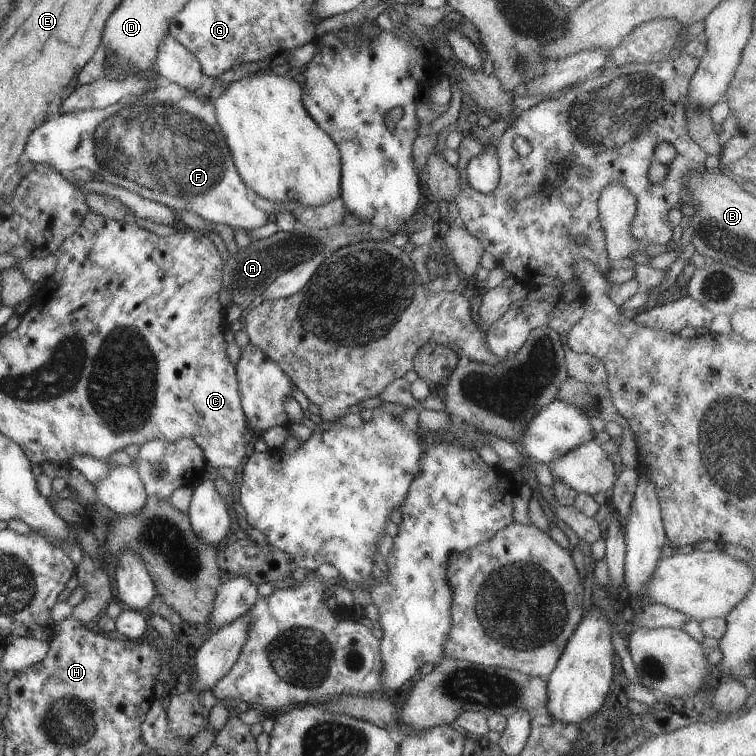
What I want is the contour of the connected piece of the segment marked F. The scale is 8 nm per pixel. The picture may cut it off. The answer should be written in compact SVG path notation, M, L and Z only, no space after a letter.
M163 88L163 92L147 91L145 95L122 96L117 102L102 109L83 109L80 111L59 113L52 118L47 118L45 122L42 122L31 132L31 136L27 138L27 144L25 144L25 157L33 164L42 163L43 165L53 167L66 179L71 179L72 172L75 169L85 168L90 170L93 174L99 174L103 181L136 192L144 199L149 199L150 201L168 206L175 211L178 209L190 210L209 223L221 223L229 225L233 229L243 228L243 230L248 232L253 228L263 226L269 219L265 212L257 209L253 205L251 201L252 195L249 189L243 184L239 173L234 167L230 150L224 140L223 131L220 130L219 123L216 122L215 107L213 107L212 101L213 100L208 98L204 99L204 96L179 96L179 92L175 92L175 100L167 100L167 88Z

